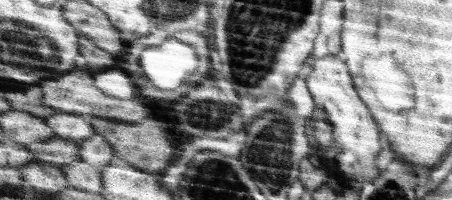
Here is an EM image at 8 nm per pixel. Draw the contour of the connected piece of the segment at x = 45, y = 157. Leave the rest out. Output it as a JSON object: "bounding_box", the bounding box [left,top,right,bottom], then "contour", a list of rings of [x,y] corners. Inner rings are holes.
{"bounding_box":[26,137,83,165],"contour":[[[56,137],[47,142],[37,142],[26,146],[37,155],[37,162],[67,165],[83,161],[80,141]]]}

